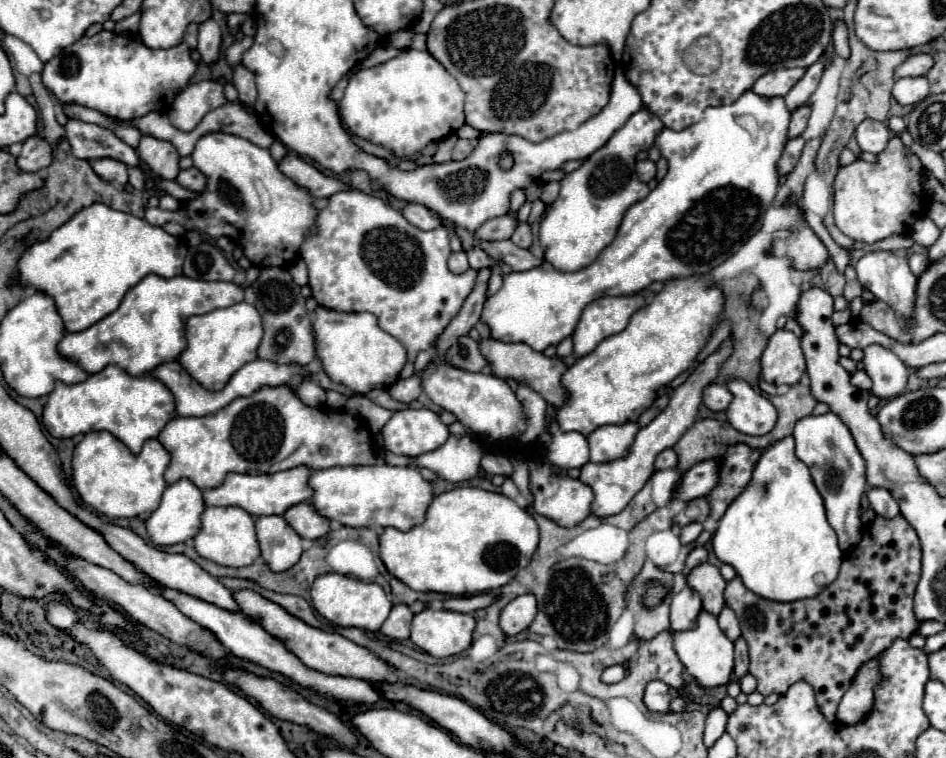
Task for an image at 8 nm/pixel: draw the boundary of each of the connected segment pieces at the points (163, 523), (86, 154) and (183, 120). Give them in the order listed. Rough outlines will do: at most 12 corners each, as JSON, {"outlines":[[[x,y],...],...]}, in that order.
{"outlines":[[[180,479],[146,519],[154,545],[184,543],[200,529],[202,489]],[[70,119],[72,155],[140,165],[136,151],[110,129]],[[222,83],[188,85],[168,111],[170,123],[190,131],[218,105]]]}

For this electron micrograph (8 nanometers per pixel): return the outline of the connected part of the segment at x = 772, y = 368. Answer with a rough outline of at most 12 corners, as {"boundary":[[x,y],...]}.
{"boundary":[[778,329],[762,357],[762,379],[796,385],[806,371],[800,339]]}

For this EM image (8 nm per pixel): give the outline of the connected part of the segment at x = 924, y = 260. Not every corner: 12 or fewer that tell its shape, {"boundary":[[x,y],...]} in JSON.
{"boundary":[[928,251],[910,255],[910,267],[920,275],[928,265]]}

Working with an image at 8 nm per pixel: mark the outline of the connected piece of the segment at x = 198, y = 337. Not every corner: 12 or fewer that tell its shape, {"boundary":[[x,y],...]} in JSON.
{"boundary":[[248,303],[194,315],[178,363],[208,391],[256,359]]}

